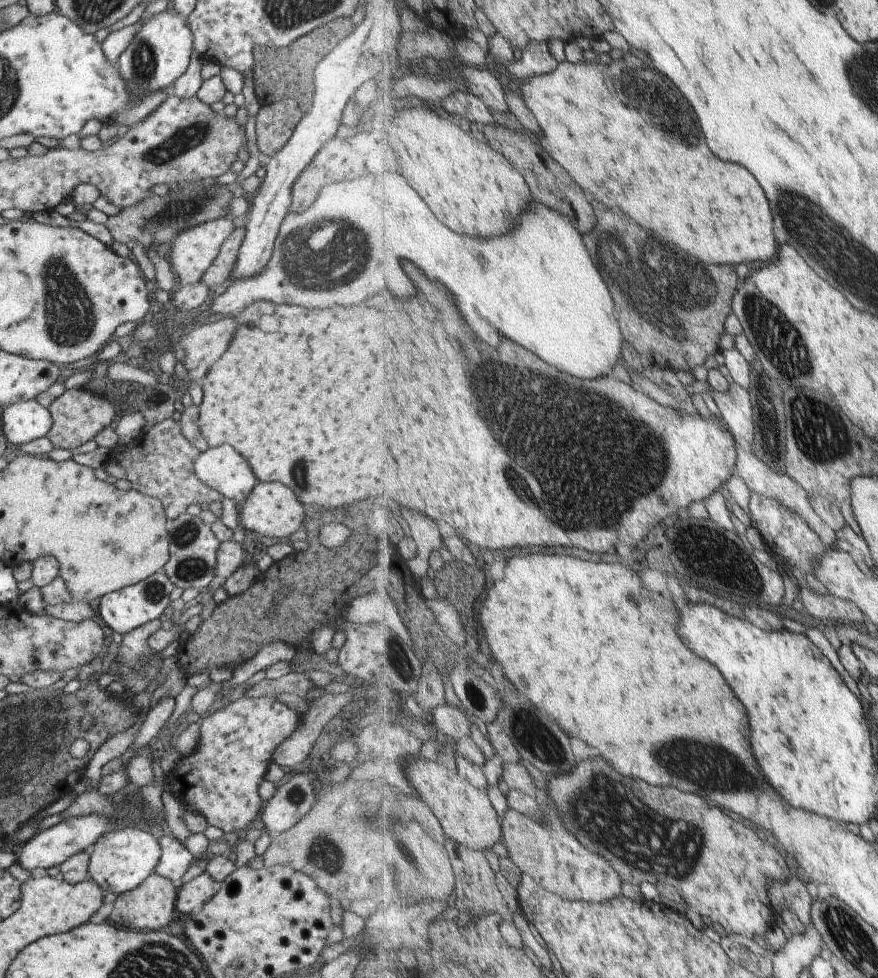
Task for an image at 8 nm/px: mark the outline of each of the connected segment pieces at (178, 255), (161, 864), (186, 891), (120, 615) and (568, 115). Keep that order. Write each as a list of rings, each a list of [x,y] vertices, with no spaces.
[[[219,217],[218,219],[197,223],[194,227],[187,227],[172,238],[168,250],[169,263],[171,263],[174,278],[177,278],[181,287],[200,281],[203,272],[207,270],[207,267],[217,256],[222,242],[234,228],[235,226],[229,219]]]
[[[162,835],[158,838],[158,845],[161,854],[153,873],[168,878],[171,882],[179,880],[189,868],[193,854],[172,836]]]
[[[204,871],[179,888],[176,894],[175,908],[181,914],[195,914],[215,894],[217,885]]]
[[[159,570],[141,580],[141,582],[120,588],[104,594],[99,600],[99,614],[103,622],[111,628],[113,632],[121,635],[131,632],[138,626],[143,626],[152,620],[158,619],[166,606],[169,605],[169,592],[173,590],[172,582],[167,575]]]
[[[631,54],[631,62],[614,60],[610,64],[611,66],[605,66],[603,62],[593,62],[592,57],[575,64],[562,61],[553,72],[535,75],[519,82],[520,92],[526,105],[539,121],[542,135],[539,134],[538,137],[543,148],[577,180],[577,184],[583,190],[589,190],[599,202],[613,206],[613,208],[621,206],[623,212],[629,214],[635,222],[639,222],[651,232],[657,232],[665,240],[675,242],[679,248],[687,250],[689,254],[695,254],[707,264],[731,264],[733,266],[733,264],[755,262],[755,260],[761,260],[761,262],[773,260],[777,254],[777,242],[775,242],[775,232],[773,232],[773,212],[765,196],[765,190],[757,182],[757,178],[745,166],[723,162],[711,152],[711,146],[707,146],[707,138],[703,138],[703,130],[699,130],[699,116],[695,114],[695,108],[689,108],[689,102],[683,96],[683,92],[679,92],[679,88],[669,78],[665,78],[663,74],[659,74],[659,70],[655,70],[655,62],[647,62],[647,58],[635,58],[635,54]]]

